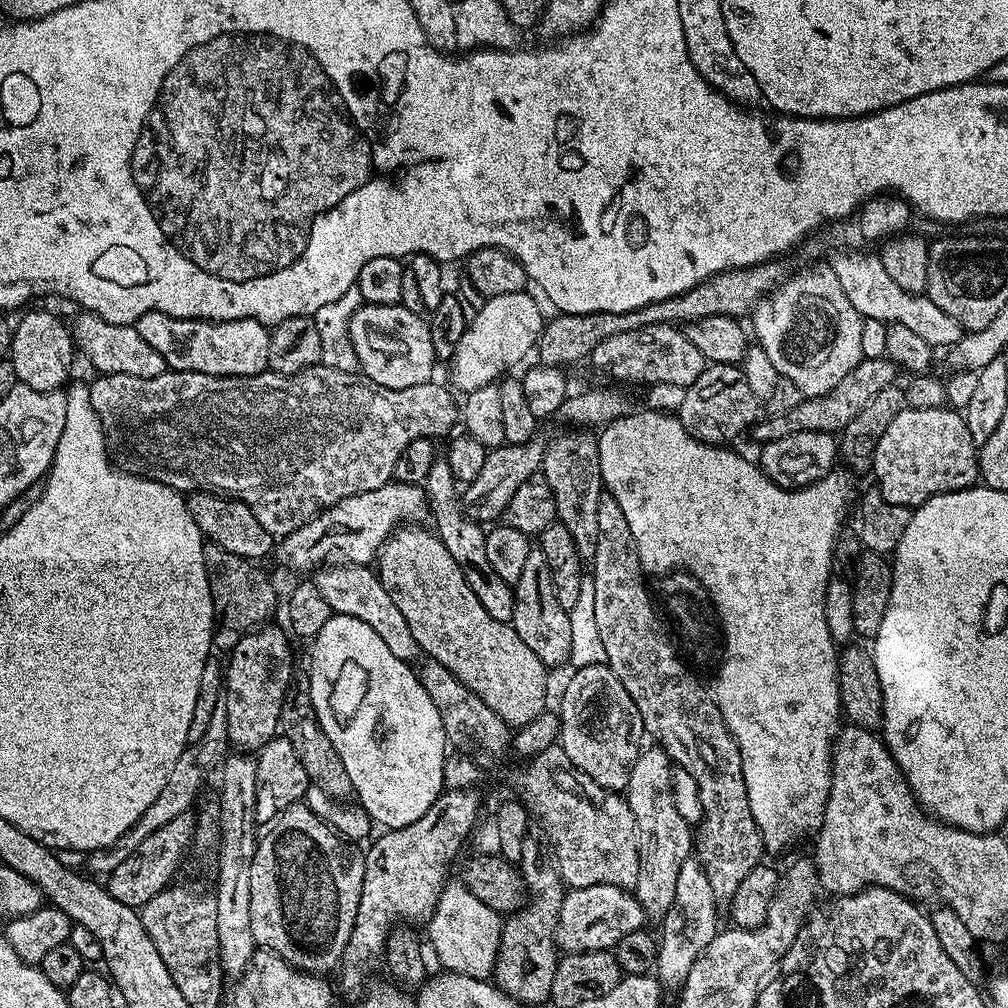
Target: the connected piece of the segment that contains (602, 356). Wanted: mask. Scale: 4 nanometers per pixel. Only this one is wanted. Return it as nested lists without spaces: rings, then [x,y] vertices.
[[[651,324],[638,330],[626,330],[626,334],[614,334],[594,346],[590,364],[609,372],[616,380],[629,380],[632,384],[673,384],[677,390],[695,382],[706,367],[705,358],[694,347],[694,342],[671,324]]]

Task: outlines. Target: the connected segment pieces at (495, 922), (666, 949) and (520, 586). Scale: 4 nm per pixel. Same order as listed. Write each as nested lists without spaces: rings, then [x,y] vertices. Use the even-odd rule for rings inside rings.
[[[468,898],[468,901],[449,920],[444,910],[437,911],[427,931],[429,930],[428,940],[432,943],[437,958],[440,959],[439,967],[470,978],[488,980],[496,971],[501,923],[501,913],[495,912],[493,908],[475,898]]]
[[[696,858],[682,862],[682,870],[678,870],[678,886],[674,886],[674,902],[662,917],[664,929],[658,932],[658,953],[654,972],[665,989],[676,990],[683,985],[690,974],[692,964],[704,953],[704,947],[715,938],[718,931],[716,900],[718,901],[718,890],[710,882],[708,869]]]
[[[534,550],[530,558],[526,558],[526,567],[522,569],[522,578],[514,586],[516,601],[514,602],[514,618],[511,626],[538,654],[538,658],[549,670],[555,670],[559,664],[567,665],[571,658],[571,628],[569,612],[558,602],[558,590],[554,586],[554,574],[550,574],[550,562],[539,550]]]

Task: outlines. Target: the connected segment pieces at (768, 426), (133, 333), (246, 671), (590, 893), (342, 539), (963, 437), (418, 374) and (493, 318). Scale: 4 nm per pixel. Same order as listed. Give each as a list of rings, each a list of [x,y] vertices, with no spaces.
[[[880,357],[878,359],[863,359],[860,364],[839,382],[834,390],[821,396],[810,396],[801,399],[801,404],[793,403],[787,410],[781,411],[780,416],[772,416],[769,420],[757,419],[750,429],[750,436],[757,440],[757,445],[763,446],[774,442],[778,438],[786,438],[786,434],[799,432],[831,432],[839,434],[865,408],[879,391],[895,385],[897,365],[891,360]]]
[[[77,311],[77,316],[70,320],[72,343],[93,364],[100,374],[113,376],[114,374],[126,374],[134,378],[158,378],[166,370],[162,354],[153,350],[142,334],[131,324],[115,324],[106,322],[102,317],[95,316],[92,312]]]
[[[265,626],[259,630],[253,630],[247,634],[241,635],[240,639],[237,640],[236,644],[230,649],[230,655],[232,656],[228,660],[228,668],[226,664],[226,671],[222,676],[222,703],[226,706],[226,718],[228,719],[228,742],[233,749],[243,750],[248,754],[259,753],[261,748],[266,746],[266,742],[270,742],[277,735],[278,729],[280,728],[280,715],[282,714],[282,702],[284,701],[284,695],[289,692],[290,685],[288,684],[292,680],[292,648],[288,645],[290,636],[283,627],[272,628],[273,626]]]
[[[599,884],[585,888],[568,888],[564,894],[554,940],[565,953],[607,952],[645,927],[642,906],[631,891],[620,886]]]
[[[389,482],[378,490],[346,498],[333,508],[327,508],[306,526],[294,530],[294,534],[283,537],[284,560],[296,572],[308,572],[316,567],[319,569],[325,562],[332,566],[368,566],[379,557],[380,549],[398,528],[409,522],[423,521],[420,519],[427,517],[429,512],[428,497],[421,485]]]
[[[905,406],[886,426],[872,455],[870,472],[876,475],[875,487],[886,502],[915,510],[932,496],[957,492],[977,483],[978,445],[970,438],[959,411],[948,406],[930,410]]]
[[[364,304],[353,312],[347,329],[360,363],[359,371],[378,386],[402,390],[406,386],[427,384],[433,379],[432,371],[438,367],[438,361],[432,341],[432,329],[424,316],[414,314],[400,304]]]
[[[525,290],[489,296],[483,301],[480,313],[473,320],[471,317],[454,353],[455,363],[460,363],[456,384],[461,388],[461,393],[467,394],[487,384],[497,383],[501,375],[499,372],[503,368],[526,359],[531,352],[533,355],[540,336],[544,333],[546,318],[540,310],[541,301],[534,300],[530,293],[531,291]]]

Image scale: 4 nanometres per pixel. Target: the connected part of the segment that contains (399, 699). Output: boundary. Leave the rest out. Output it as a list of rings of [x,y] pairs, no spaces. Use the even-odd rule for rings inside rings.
[[[333,614],[326,622],[326,626],[322,626],[320,633],[314,637],[314,644],[316,644],[316,649],[312,652],[312,681],[306,684],[306,691],[310,694],[316,717],[326,738],[330,738],[334,750],[338,750],[338,758],[342,758],[342,766],[346,766],[346,774],[350,774],[355,799],[361,808],[368,811],[368,817],[377,825],[385,824],[383,826],[385,829],[405,828],[418,822],[418,818],[422,818],[422,814],[426,814],[426,810],[430,810],[430,806],[434,806],[434,802],[446,788],[444,761],[450,755],[450,745],[446,730],[443,729],[438,707],[430,700],[430,695],[423,688],[419,675],[414,670],[412,673],[413,665],[407,660],[396,658],[394,653],[387,648],[386,642],[382,642],[382,638],[378,638],[378,634],[374,634],[374,630],[370,630],[370,626],[366,626],[366,622],[358,622],[358,618]]]

